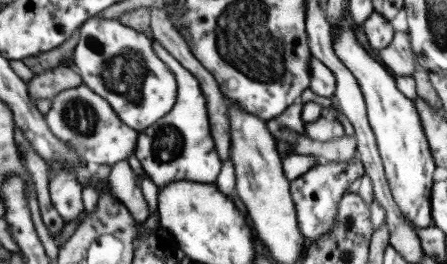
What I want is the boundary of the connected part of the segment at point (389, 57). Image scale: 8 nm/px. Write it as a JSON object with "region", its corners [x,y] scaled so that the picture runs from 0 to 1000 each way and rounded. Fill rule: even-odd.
{"region":[[[886,117],[875,163],[846,197],[852,239],[884,288],[924,288],[933,261],[933,220],[919,178],[915,129]]]}

